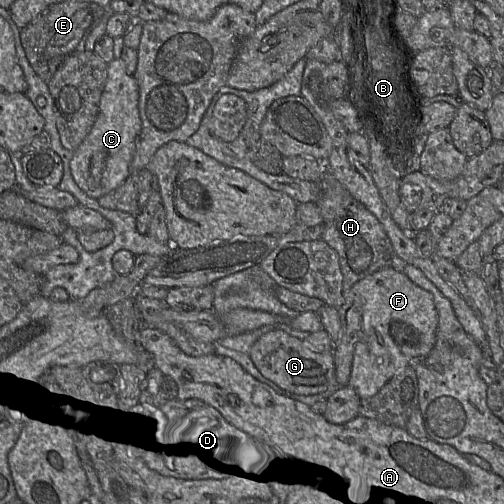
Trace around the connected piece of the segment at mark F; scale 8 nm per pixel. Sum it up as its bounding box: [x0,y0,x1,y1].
[348,267,438,400]

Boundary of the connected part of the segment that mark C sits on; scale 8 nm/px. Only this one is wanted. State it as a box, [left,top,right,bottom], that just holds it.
[69,58,141,200]

